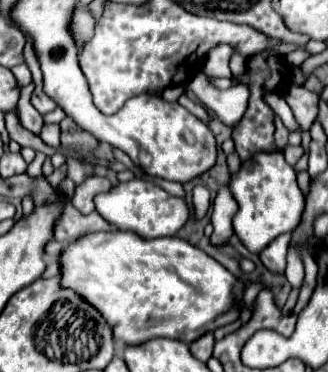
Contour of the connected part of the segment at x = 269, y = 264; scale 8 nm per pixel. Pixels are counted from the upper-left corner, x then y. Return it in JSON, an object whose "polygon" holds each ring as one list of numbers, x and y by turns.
{"polygon":[[284,233,280,237,276,237,276,241,272,241,262,253,260,259,264,263,264,267,270,273,282,275,286,269,286,251,288,251,288,241,290,241,290,233]]}

